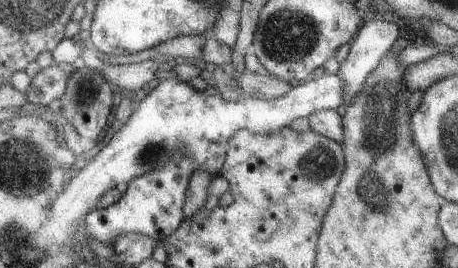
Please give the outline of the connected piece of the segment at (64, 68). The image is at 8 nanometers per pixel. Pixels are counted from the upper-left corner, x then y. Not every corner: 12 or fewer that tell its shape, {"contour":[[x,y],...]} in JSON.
{"contour":[[53,63],[31,79],[28,103],[60,99],[72,69]]}

